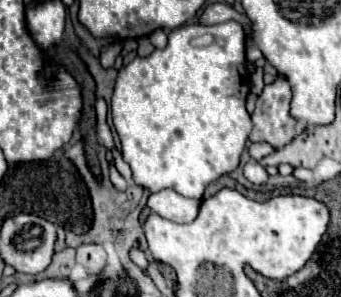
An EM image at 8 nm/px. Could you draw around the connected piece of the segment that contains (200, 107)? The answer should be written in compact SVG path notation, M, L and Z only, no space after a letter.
M235 20L211 26L191 22L175 28L163 50L123 66L111 114L135 184L151 192L171 188L181 196L201 200L207 184L233 172L239 164L253 128L245 110L247 94L245 32Z

